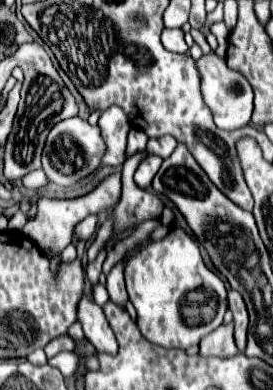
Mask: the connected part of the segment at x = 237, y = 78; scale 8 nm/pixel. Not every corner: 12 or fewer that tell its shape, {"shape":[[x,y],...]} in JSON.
{"shape":[[215,52],[197,60],[221,130],[247,126],[253,88]]}

